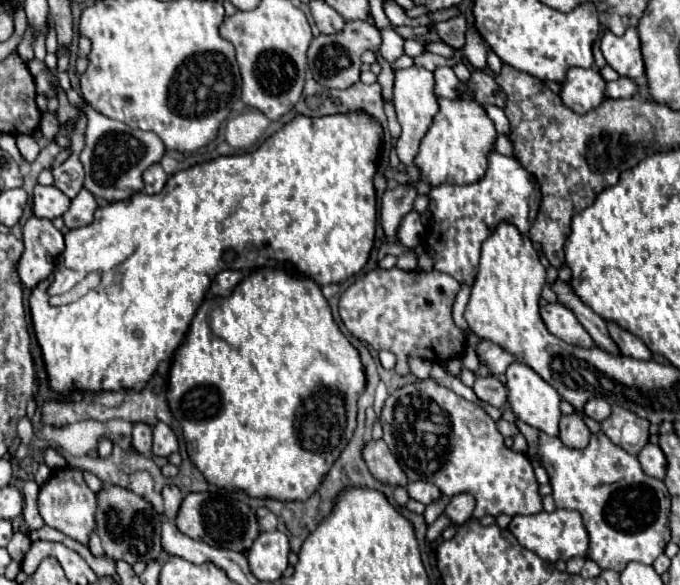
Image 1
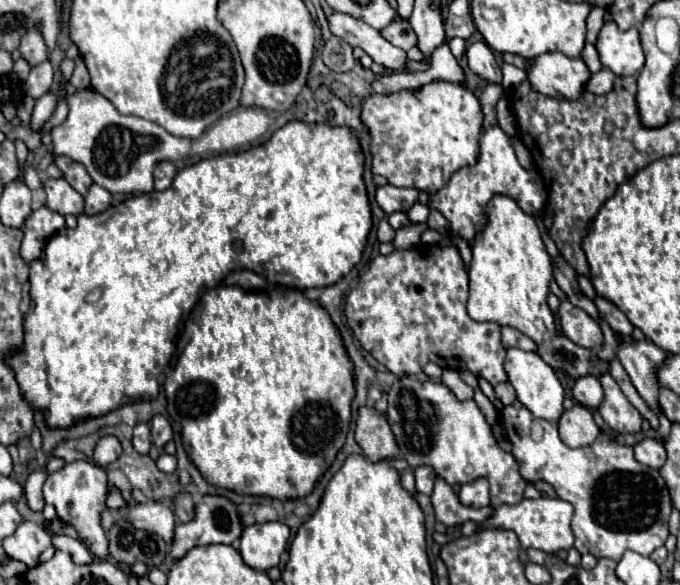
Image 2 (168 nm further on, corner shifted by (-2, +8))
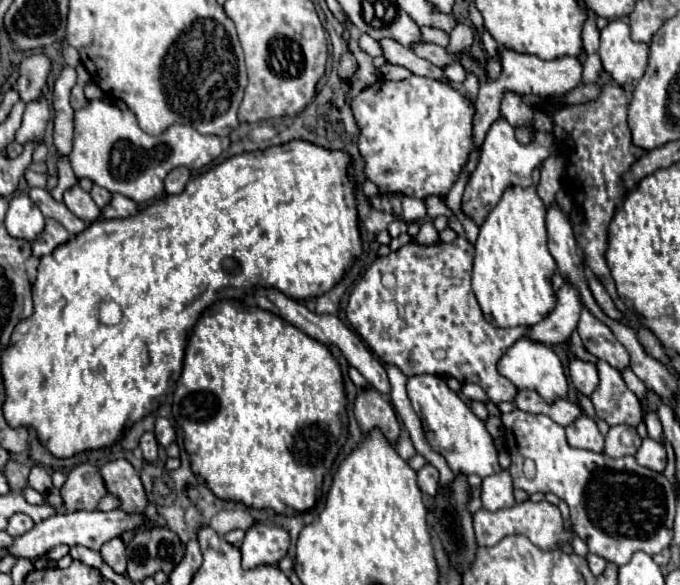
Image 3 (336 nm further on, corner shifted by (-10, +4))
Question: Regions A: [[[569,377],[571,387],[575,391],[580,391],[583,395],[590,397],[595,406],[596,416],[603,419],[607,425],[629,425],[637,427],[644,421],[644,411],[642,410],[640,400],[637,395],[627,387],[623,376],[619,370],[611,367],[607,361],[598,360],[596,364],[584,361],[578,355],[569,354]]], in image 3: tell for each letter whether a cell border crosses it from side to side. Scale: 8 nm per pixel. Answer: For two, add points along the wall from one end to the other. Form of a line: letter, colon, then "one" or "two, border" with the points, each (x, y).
A: two, border (596, 364), (598, 383), (590, 393), (590, 396)

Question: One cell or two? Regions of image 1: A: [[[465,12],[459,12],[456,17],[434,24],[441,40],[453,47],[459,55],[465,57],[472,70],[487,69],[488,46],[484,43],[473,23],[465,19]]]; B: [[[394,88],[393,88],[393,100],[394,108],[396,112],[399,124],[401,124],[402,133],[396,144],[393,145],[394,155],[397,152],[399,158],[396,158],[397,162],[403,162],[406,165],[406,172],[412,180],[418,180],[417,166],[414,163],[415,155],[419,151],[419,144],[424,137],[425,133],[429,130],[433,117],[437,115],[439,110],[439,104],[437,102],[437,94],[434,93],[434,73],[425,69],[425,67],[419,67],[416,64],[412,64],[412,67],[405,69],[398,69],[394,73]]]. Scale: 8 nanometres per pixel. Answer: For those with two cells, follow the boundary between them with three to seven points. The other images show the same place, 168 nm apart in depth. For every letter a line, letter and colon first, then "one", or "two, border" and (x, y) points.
A: two, border (470, 22), (467, 25), (464, 44), (456, 50)
B: one

